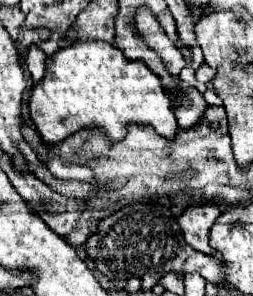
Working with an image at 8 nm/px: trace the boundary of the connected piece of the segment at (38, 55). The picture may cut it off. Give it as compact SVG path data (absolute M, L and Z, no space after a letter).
M32 45L30 49L28 49L28 55L26 55L26 67L28 67L28 71L30 71L30 75L32 75L32 79L38 83L38 81L42 81L42 77L44 77L44 59L46 59L46 53L38 47L38 45Z

